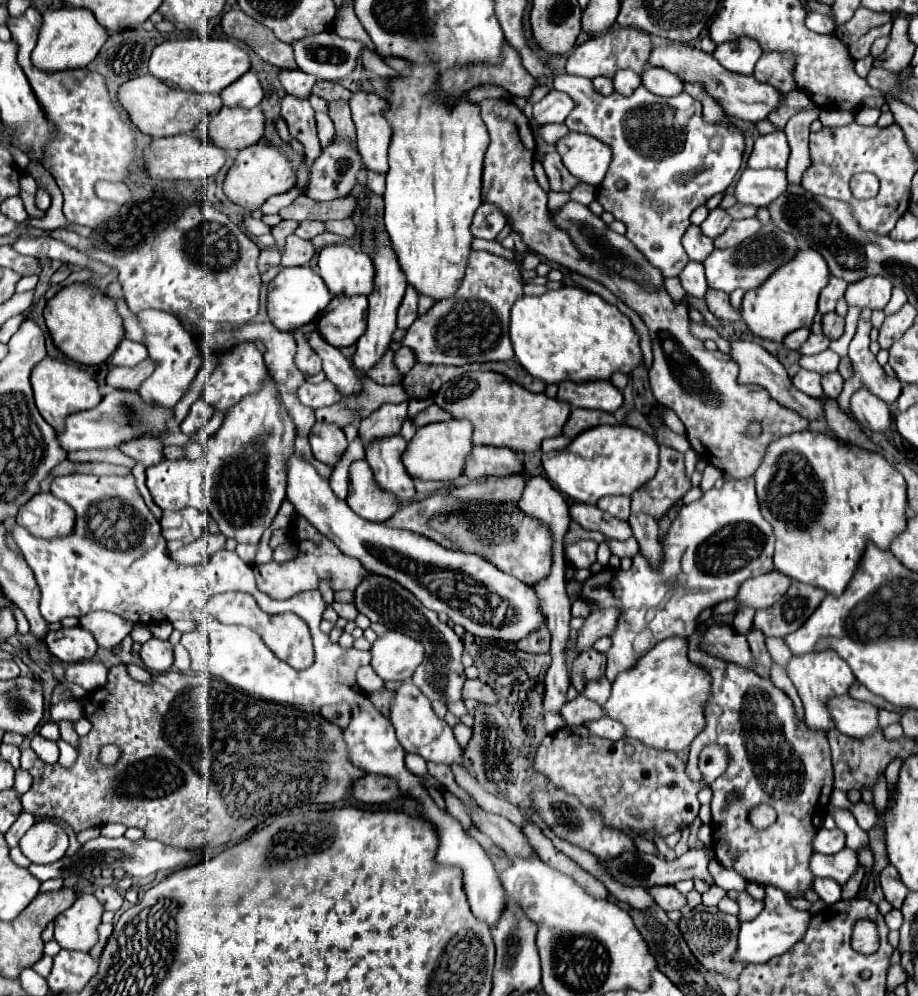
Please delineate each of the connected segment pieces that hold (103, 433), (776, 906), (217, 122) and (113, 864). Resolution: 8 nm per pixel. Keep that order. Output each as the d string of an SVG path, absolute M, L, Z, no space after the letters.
M111 392L103 396L101 404L97 404L91 410L75 412L65 418L65 428L63 432L57 432L57 440L63 450L101 450L101 448L111 448L119 446L129 436L143 436L143 434L153 434L159 436L161 432L167 430L167 420L171 416L167 412L153 412L153 408L145 408L141 400L137 400L137 394L129 396L129 392Z
M765 886L767 898L765 898L765 908L763 912L749 922L741 922L739 926L739 940L737 940L737 950L733 954L733 962L749 966L749 964L765 964L769 958L783 954L793 946L803 934L805 928L809 926L809 912L799 912L795 910L789 902L787 896L781 888L775 886Z
M225 106L215 118L211 118L205 134L203 134L203 124L199 124L197 130L201 138L209 136L211 140L219 140L217 144L221 144L225 150L243 150L263 140L265 126L267 118L261 106L255 108Z
M99 836L99 838L93 838L89 840L87 844L81 846L81 850L75 854L75 856L65 856L57 862L51 862L51 864L29 864L29 872L45 882L45 880L51 880L51 878L67 878L67 876L89 876L93 868L123 868L127 872L127 876L133 876L133 878L145 878L153 872L159 872L159 870L175 870L175 868L181 868L183 864L187 862L187 854L179 848L171 848L171 846L165 846L163 842L157 842L157 840L137 840L137 842L131 842L127 838L105 838L105 836Z

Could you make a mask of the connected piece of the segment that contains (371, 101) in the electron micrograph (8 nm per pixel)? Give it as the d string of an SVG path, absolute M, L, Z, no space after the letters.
M357 92L349 106L357 126L357 146L365 166L375 172L387 172L387 148L393 136L391 124L385 118L389 104L373 92Z

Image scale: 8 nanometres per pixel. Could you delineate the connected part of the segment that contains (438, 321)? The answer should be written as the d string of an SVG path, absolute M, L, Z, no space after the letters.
M475 250L469 258L469 272L465 284L457 290L453 300L433 304L425 316L419 316L401 340L401 346L411 348L415 360L421 364L463 366L473 362L511 360L513 348L509 344L509 308L523 296L523 282L515 262L495 256L485 250Z

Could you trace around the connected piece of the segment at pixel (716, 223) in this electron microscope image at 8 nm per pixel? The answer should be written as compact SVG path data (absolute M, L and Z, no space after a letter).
M715 208L715 210L709 212L709 216L705 218L705 222L701 224L701 232L707 238L715 240L715 238L719 238L727 230L729 224L731 224L731 218L727 216L727 212L721 210L721 208Z

